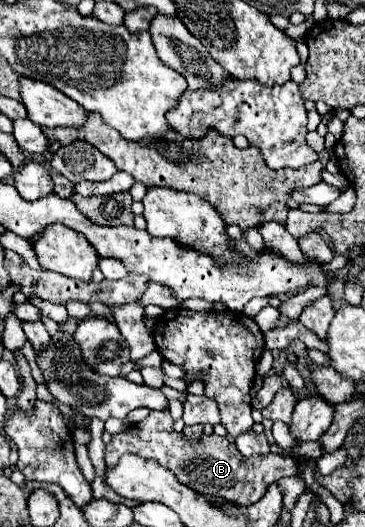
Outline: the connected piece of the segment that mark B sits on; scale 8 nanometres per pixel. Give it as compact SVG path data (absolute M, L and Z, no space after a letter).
M151 410L143 422L129 426L121 434L115 434L105 450L105 464L115 464L125 452L143 456L145 460L157 460L159 464L169 468L179 478L179 482L187 484L199 494L219 496L243 506L259 502L267 488L277 480L297 474L297 462L291 456L267 454L245 458L239 454L235 444L217 434L203 436L199 444L187 444L187 440L183 440L183 434L173 430L173 418L169 410Z

